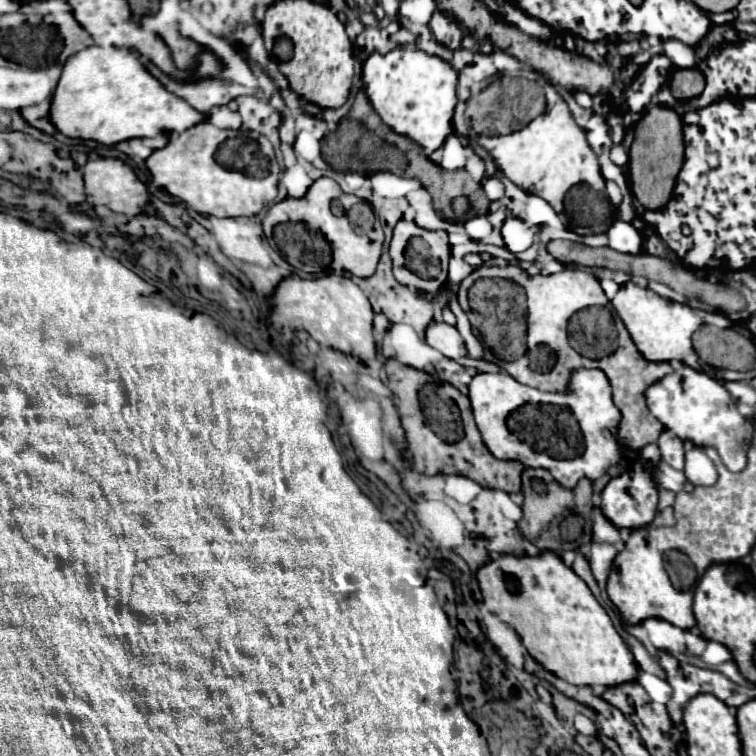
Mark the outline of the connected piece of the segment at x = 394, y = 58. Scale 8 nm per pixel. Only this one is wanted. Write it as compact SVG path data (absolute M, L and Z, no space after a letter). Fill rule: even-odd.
M395 48L387 54L373 52L363 64L363 84L375 112L397 134L411 138L429 152L441 148L447 136L453 134L453 112L459 102L457 80L449 62L417 48Z

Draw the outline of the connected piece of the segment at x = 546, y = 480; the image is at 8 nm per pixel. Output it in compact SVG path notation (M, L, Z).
M527 468L523 472L523 494L525 494L525 502L523 502L523 518L519 522L519 530L525 538L529 538L529 542L533 542L535 546L539 548L545 548L545 550L565 550L565 548L571 548L571 544L567 542L557 542L557 532L545 532L547 526L553 522L553 520L559 520L567 508L567 514L573 512L573 514L579 514L583 518L591 518L591 510L593 510L593 502L591 502L591 496L593 496L593 486L587 478L579 480L579 484L573 488L573 490L565 490L561 484L557 484L551 474L547 470L533 470L533 468Z

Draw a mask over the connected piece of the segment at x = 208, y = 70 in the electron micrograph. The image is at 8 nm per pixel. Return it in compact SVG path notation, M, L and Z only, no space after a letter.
M213 52L201 54L201 66L197 70L197 76L217 76L221 70L221 64Z

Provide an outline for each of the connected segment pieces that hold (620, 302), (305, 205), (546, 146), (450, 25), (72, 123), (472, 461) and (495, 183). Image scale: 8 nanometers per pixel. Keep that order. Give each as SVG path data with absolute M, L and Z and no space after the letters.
M625 282L617 296L611 300L613 308L617 310L619 318L623 320L625 328L629 330L635 346L639 348L639 352L647 358L647 360L679 360L679 362L685 362L685 364L699 364L699 356L695 354L693 350L693 344L691 344L691 336L693 332L701 326L701 324L717 324L717 326L723 326L723 328L729 328L729 320L727 316L723 316L721 312L703 312L703 310L693 310L685 304L679 304L679 302L671 302L671 300L665 300L661 298L659 294L651 292L651 290L645 290L645 288L639 288L637 284L633 282Z
M319 178L311 184L311 188L307 190L307 194L303 198L285 198L283 202L275 204L269 208L265 220L263 220L263 231L269 241L272 241L273 228L281 222L305 222L309 228L313 230L319 230L327 242L331 244L332 249L332 264L333 270L343 270L345 272L351 272L353 276L359 276L359 278L369 278L373 274L373 270L377 268L377 262L381 258L381 252L383 252L383 228L381 224L377 222L373 232L369 232L367 236L359 236L353 232L349 220L345 216L335 216L331 212L331 200L341 200L343 206L353 206L359 202L357 196L351 196L351 194L345 194L339 184L333 180L333 178Z
M545 84L545 94L547 94L545 114L541 114L529 126L513 134L483 138L483 146L493 156L499 170L503 170L503 174L511 182L515 182L525 192L547 200L553 206L553 210L561 214L565 194L575 184L589 184L595 190L605 192L605 178L601 174L599 160L591 150L585 132L573 120L567 102L559 96L559 92L551 84Z
M441 10L433 12L429 28L431 28L431 34L435 36L435 40L439 44L443 44L445 48L457 50L461 46L461 38L463 38L461 28L457 26L457 22L453 18L449 18L447 14L443 14Z
M85 48L77 52L63 68L61 80L53 94L49 112L57 130L69 138L95 140L113 146L131 138L153 138L157 134L183 132L209 114L197 112L183 98L169 92L139 62L139 56L125 48Z
M413 430L413 434L407 434L409 448L405 450L407 460L413 464L417 472L423 474L461 474L475 482L479 482L483 488L497 488L503 492L519 492L521 490L521 472L525 466L515 460L499 460L495 458L487 446L481 440L479 432L465 432L465 438L455 444L445 444L441 438L437 438L431 430Z
M491 176L491 178L487 178L483 182L483 190L485 190L485 194L487 194L489 200L499 200L505 194L503 182L499 178L495 178L495 176Z

